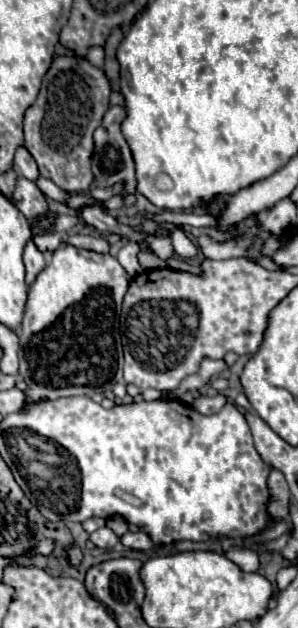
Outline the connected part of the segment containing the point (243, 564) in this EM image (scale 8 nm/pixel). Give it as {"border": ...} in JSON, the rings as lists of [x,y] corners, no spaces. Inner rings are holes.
{"border":[[[230,548],[226,552],[226,558],[236,562],[236,566],[240,566],[240,570],[244,572],[258,572],[260,568],[260,560],[258,554],[252,550],[242,550],[242,548]]]}

